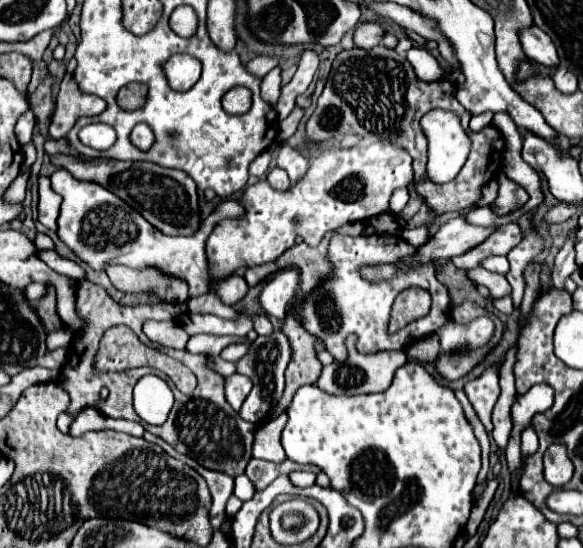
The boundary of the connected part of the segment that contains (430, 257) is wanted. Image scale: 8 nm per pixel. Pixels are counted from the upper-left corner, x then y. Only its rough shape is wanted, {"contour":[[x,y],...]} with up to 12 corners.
{"contour":[[461,215],[417,247],[421,263],[461,255],[495,229],[469,225]]}

